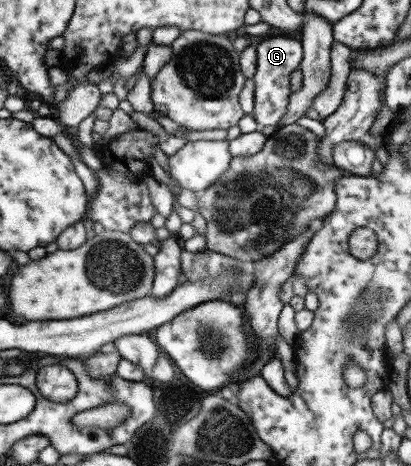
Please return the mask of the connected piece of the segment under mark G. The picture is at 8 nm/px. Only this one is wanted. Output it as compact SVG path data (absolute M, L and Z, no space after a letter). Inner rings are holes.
M264 36L264 39L256 45L255 73L252 77L254 82L253 109L251 116L258 127L278 128L281 117L285 115L287 101L289 100L289 77L292 71L299 69L302 57L301 42L295 36Z

